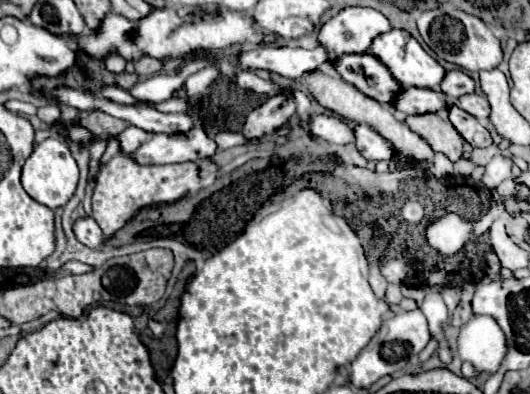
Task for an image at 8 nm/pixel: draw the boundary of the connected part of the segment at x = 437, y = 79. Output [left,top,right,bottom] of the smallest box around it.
[370,29,446,89]

